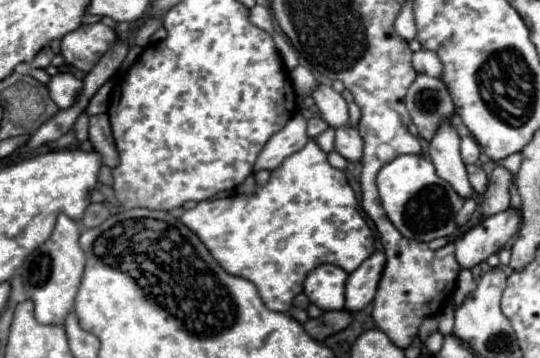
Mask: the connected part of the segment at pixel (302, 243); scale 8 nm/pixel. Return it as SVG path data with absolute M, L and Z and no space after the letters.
M313 140L273 170L269 182L263 188L255 188L253 194L199 202L195 208L183 212L179 220L199 236L225 272L253 282L265 306L275 312L289 312L291 300L303 290L301 284L309 270L321 264L335 264L349 274L375 252L373 232L357 212L357 198L347 184L345 172L333 168L327 162L327 154Z

